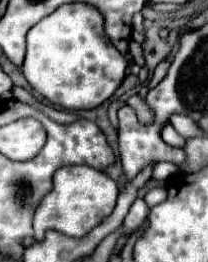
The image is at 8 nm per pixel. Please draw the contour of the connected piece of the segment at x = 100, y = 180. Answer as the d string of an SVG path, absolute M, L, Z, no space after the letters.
M69 165L57 169L53 175L53 189L41 199L33 215L35 237L39 239L47 229L61 231L69 237L83 237L111 215L117 201L117 183L103 171L87 165Z

